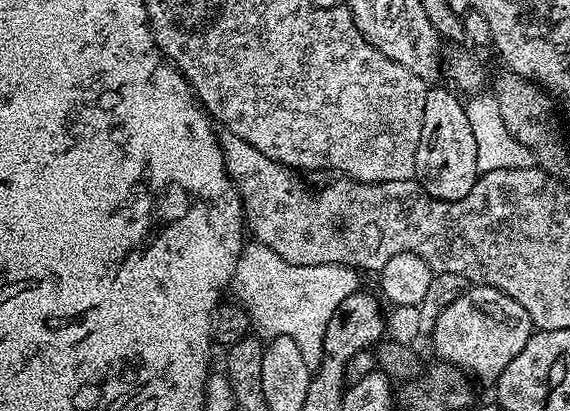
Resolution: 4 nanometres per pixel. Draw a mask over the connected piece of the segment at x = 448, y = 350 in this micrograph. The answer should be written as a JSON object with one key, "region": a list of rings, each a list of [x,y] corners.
{"region":[[[472,284],[462,296],[458,296],[458,300],[454,300],[454,304],[450,304],[450,308],[442,312],[442,316],[438,316],[430,341],[437,356],[445,358],[451,367],[457,371],[460,369],[473,379],[481,378],[492,384],[506,364],[510,364],[510,360],[514,360],[514,356],[526,348],[526,340],[530,340],[533,332],[530,316],[526,308],[518,304],[518,300],[493,286]]]}

